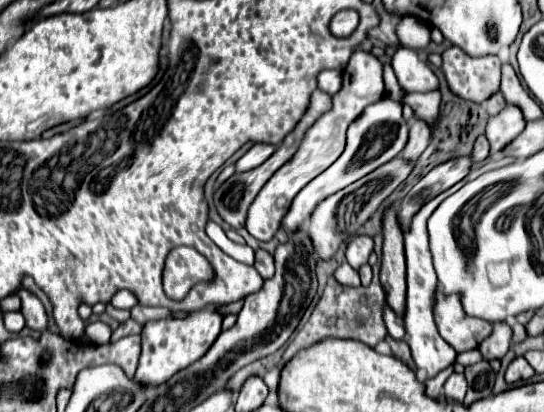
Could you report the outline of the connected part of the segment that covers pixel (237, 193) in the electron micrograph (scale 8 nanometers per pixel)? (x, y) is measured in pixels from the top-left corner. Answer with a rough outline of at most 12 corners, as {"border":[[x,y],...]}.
{"border":[[314,91],[308,113],[260,167],[234,173],[214,191],[216,211],[232,229],[248,207],[298,151],[330,97]]}

